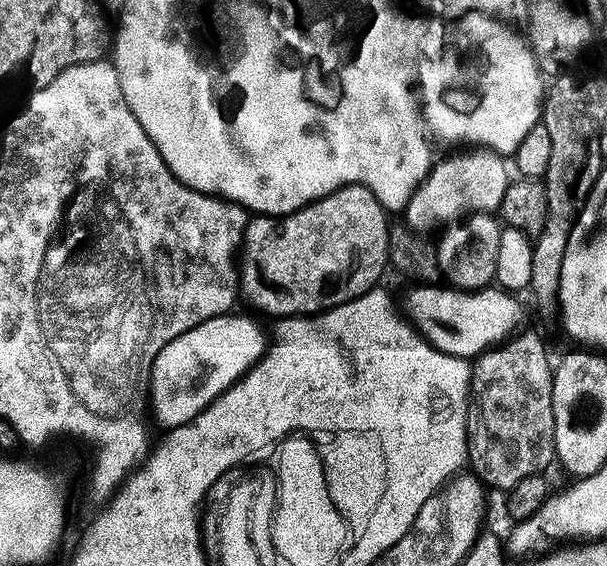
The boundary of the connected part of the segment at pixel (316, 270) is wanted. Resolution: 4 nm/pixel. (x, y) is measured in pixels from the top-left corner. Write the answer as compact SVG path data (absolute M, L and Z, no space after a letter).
M342 186L333 194L318 199L302 210L283 218L257 216L246 225L245 241L239 251L241 294L257 310L270 314L273 320L320 316L336 306L363 297L382 285L385 269L390 269L390 215L385 205L362 186Z

